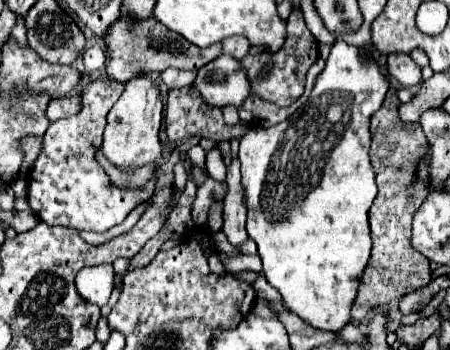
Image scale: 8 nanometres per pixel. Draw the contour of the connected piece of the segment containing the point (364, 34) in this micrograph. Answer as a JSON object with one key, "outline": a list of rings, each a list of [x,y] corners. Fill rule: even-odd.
{"outline":[[[364,24],[360,30],[356,30],[352,34],[332,34],[332,36],[336,40],[342,40],[352,46],[364,46],[364,44],[370,44],[370,24]]]}

